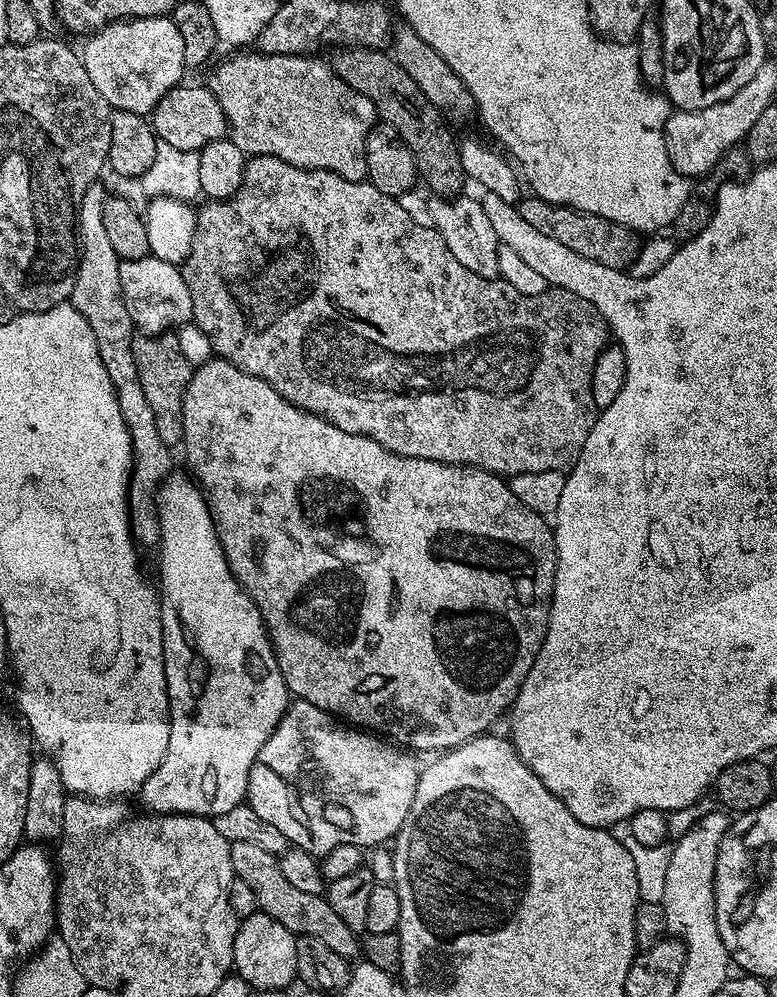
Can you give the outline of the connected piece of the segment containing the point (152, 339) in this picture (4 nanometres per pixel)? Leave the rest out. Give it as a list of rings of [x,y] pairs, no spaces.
[[[140,334],[132,341],[134,366],[138,370],[138,382],[142,382],[142,394],[154,410],[154,426],[158,426],[158,438],[169,446],[179,445],[184,439],[182,430],[182,402],[186,386],[194,371],[194,364],[188,361],[184,348],[176,334],[150,336]]]

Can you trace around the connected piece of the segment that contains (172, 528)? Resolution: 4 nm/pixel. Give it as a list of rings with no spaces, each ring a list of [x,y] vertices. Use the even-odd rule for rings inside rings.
[[[187,471],[169,472],[156,493],[160,519],[160,621],[164,635],[164,669],[168,687],[170,742],[164,760],[138,789],[149,813],[177,812],[187,816],[221,816],[245,803],[248,775],[258,750],[288,711],[290,693],[278,670],[276,652],[258,606],[234,578],[220,545],[208,501]]]

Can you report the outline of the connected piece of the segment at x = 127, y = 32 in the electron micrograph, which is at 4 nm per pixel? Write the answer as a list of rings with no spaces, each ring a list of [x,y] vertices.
[[[147,16],[141,20],[118,20],[87,37],[82,59],[90,82],[112,109],[147,117],[158,101],[181,83],[186,75],[182,58],[182,34],[175,19]]]

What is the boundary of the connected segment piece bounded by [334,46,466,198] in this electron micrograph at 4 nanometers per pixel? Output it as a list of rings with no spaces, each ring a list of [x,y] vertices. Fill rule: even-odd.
[[[348,46],[337,51],[335,56],[338,78],[342,78],[346,86],[358,90],[358,94],[366,94],[366,98],[374,102],[377,117],[398,130],[402,142],[406,142],[410,154],[414,154],[419,179],[432,191],[431,195],[436,198],[459,197],[465,191],[466,173],[457,137],[452,137],[445,117],[422,94],[422,90],[418,90],[418,82],[414,82],[414,78],[410,78],[410,74],[406,74],[406,70],[402,70],[389,53],[380,48]]]

